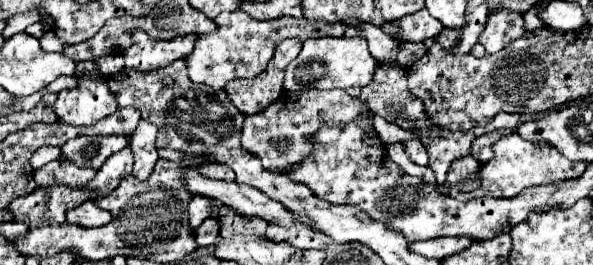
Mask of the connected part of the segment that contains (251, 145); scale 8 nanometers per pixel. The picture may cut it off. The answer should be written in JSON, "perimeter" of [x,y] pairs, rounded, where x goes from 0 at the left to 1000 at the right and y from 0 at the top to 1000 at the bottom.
{"perimeter":[[[516,340],[516,347],[479,347],[459,400],[438,430],[425,430],[411,453],[408,558],[442,604],[442,626],[465,657],[482,657],[503,611],[513,611],[526,581],[523,513],[543,475],[580,475],[604,438],[624,438],[621,392],[583,355],[583,340]]]}

